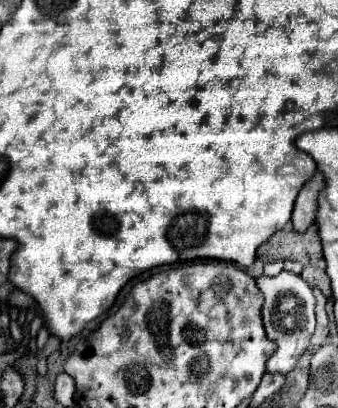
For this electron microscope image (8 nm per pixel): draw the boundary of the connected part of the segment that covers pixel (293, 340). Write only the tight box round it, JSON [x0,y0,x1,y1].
[256,271,316,375]

